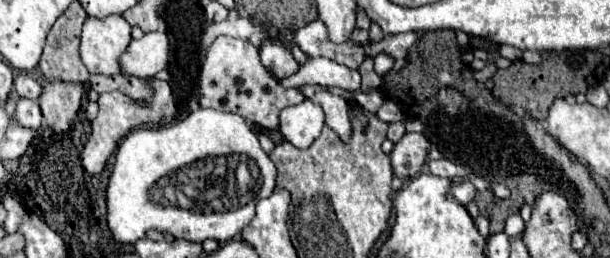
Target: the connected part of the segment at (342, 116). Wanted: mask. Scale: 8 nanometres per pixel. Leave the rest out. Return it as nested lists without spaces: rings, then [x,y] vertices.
[[[319,89],[313,97],[309,97],[313,103],[319,103],[319,107],[323,107],[325,111],[325,123],[343,139],[347,141],[351,137],[351,123],[349,123],[349,103],[333,93],[329,93],[327,89]]]

